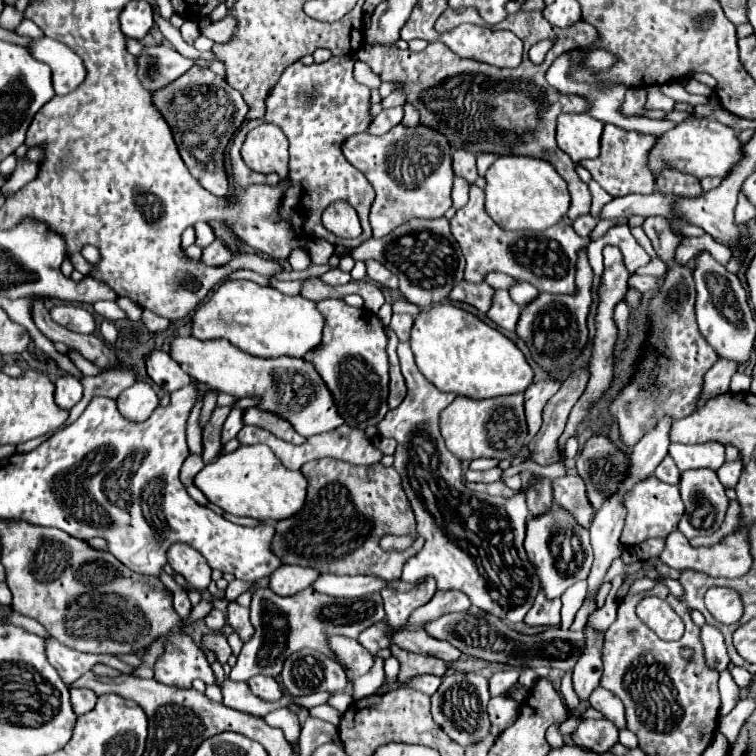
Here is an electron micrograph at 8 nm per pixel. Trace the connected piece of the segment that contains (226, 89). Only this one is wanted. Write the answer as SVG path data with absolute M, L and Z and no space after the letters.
M194 65L184 77L156 91L152 97L154 105L168 121L180 157L186 163L192 177L196 177L200 185L210 193L226 195L230 191L230 181L224 167L224 153L234 133L246 121L248 113L248 105L242 93L226 85L226 81L216 73Z

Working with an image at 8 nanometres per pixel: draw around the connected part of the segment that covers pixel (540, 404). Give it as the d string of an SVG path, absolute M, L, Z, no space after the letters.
M544 379L540 383L534 383L530 385L526 391L524 391L524 397L526 397L526 422L528 428L528 437L532 439L538 429L542 427L542 409L546 405L546 401L558 391L560 383L554 381L554 379Z

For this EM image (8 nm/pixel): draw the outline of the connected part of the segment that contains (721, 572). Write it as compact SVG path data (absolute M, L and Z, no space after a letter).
M740 529L738 533L728 535L724 541L720 541L716 545L700 548L690 547L688 539L682 537L682 533L674 531L666 537L666 547L664 547L660 559L666 565L670 565L678 571L680 569L694 569L706 573L710 577L742 577L752 565L750 547L748 547L748 539L746 539L746 529Z

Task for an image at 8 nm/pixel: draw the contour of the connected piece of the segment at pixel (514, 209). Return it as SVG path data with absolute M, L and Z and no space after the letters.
M526 155L498 157L484 175L486 179L486 213L504 229L542 231L552 227L568 211L570 195L566 181L544 159Z

